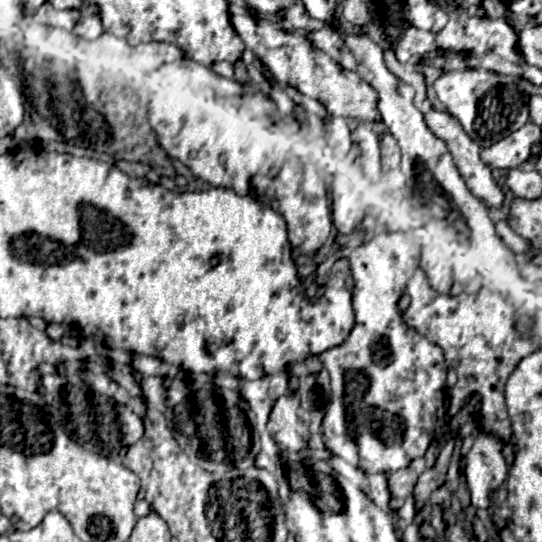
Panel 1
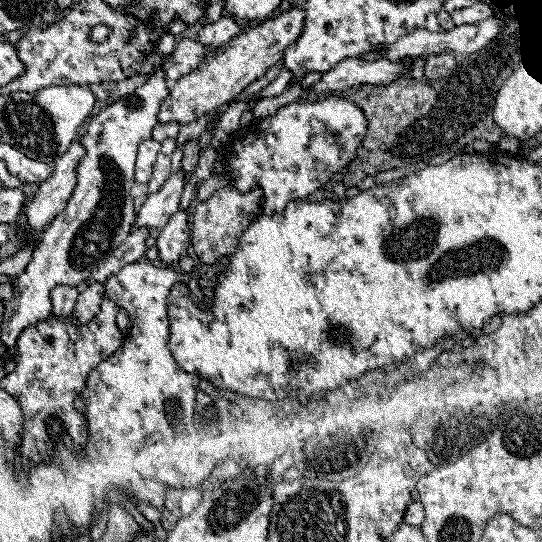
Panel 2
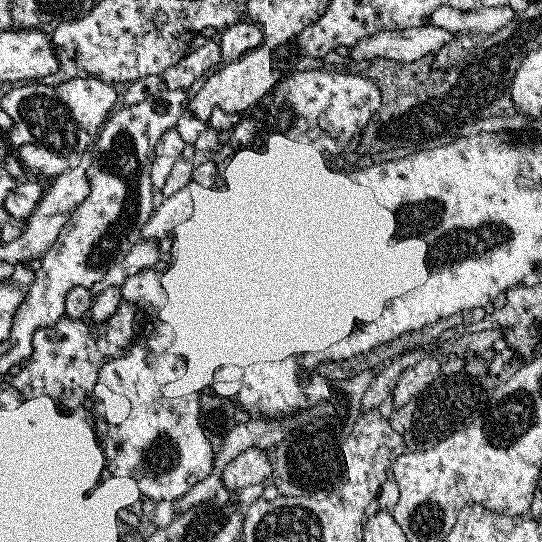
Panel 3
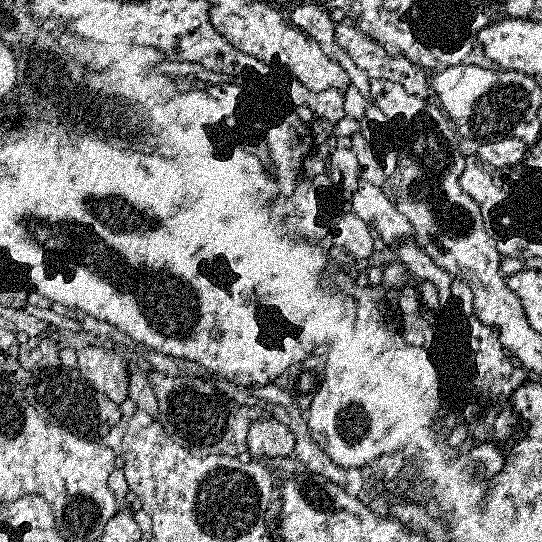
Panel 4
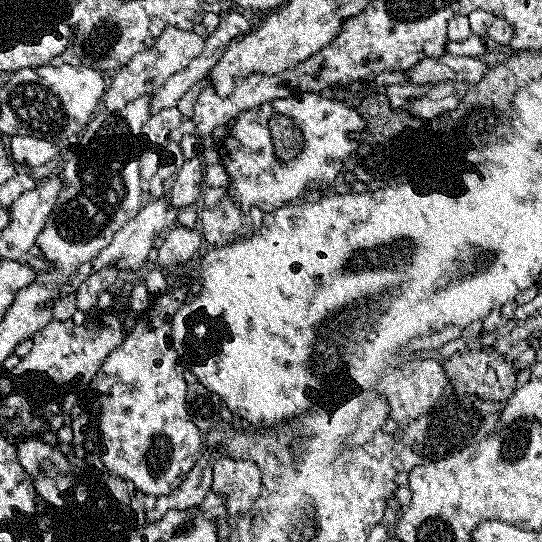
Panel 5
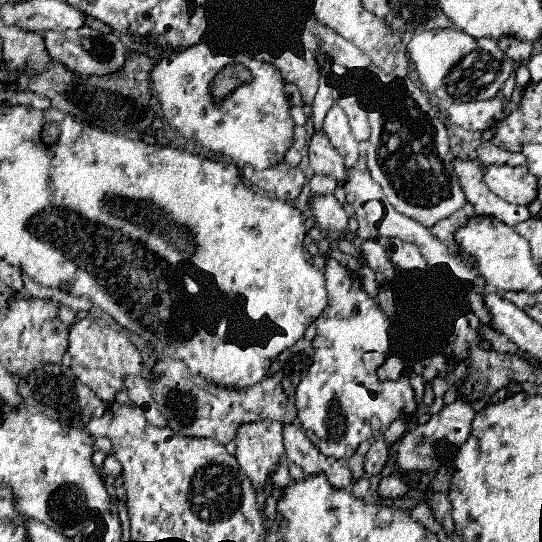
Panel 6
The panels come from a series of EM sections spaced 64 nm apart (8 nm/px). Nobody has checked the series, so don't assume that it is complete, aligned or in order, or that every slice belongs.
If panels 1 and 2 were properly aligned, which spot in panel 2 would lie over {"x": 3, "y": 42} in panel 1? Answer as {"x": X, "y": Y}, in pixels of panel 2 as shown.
{"x": 510, "y": 51}

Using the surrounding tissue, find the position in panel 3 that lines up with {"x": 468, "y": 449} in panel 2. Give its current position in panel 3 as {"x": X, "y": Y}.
{"x": 444, "y": 434}

